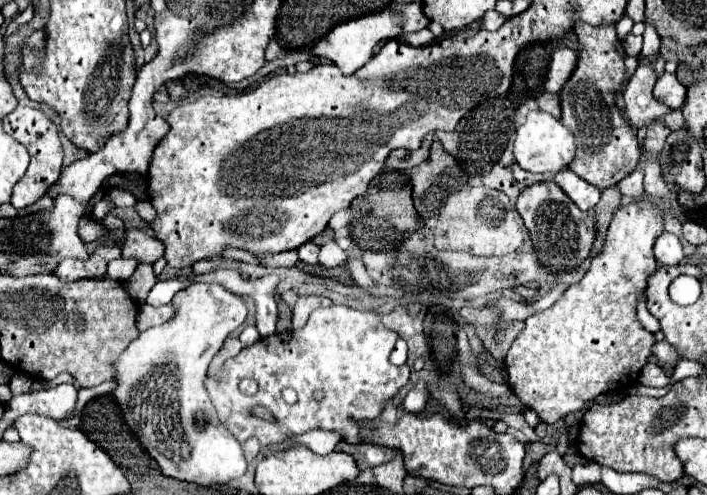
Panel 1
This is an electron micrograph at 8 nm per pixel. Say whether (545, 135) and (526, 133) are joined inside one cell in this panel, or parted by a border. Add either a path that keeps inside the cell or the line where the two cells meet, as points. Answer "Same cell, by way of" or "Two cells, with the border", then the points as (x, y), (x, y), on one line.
Same cell, by way of (538, 129)

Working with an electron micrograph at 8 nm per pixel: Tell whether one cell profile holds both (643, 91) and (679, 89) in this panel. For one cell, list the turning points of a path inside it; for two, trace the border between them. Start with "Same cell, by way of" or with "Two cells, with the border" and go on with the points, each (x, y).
Two cells, with the border (658, 78), (653, 95), (655, 99), (665, 103), (672, 110)

